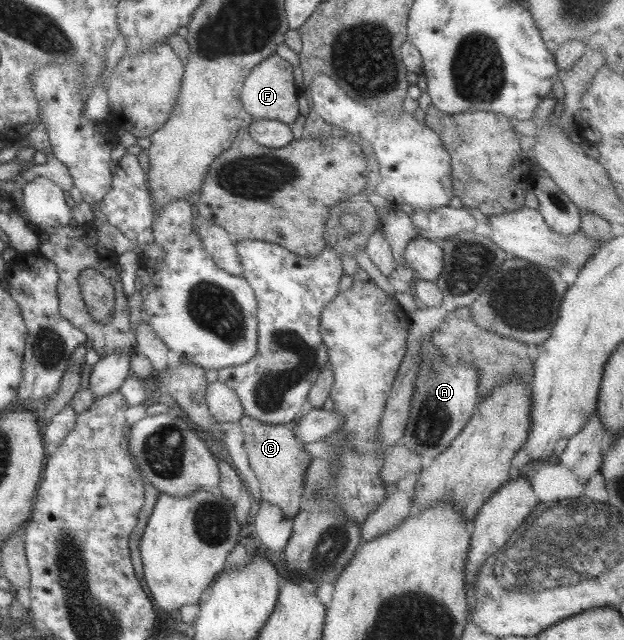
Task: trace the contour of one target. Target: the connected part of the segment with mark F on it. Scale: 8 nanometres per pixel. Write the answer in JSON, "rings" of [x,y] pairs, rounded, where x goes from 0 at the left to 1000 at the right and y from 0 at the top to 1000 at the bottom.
{"rings":[[[438,83],[409,103],[389,127],[385,141],[385,159],[389,170],[412,186],[442,188],[466,195],[478,178],[476,153],[481,139],[470,130],[468,103]]]}

